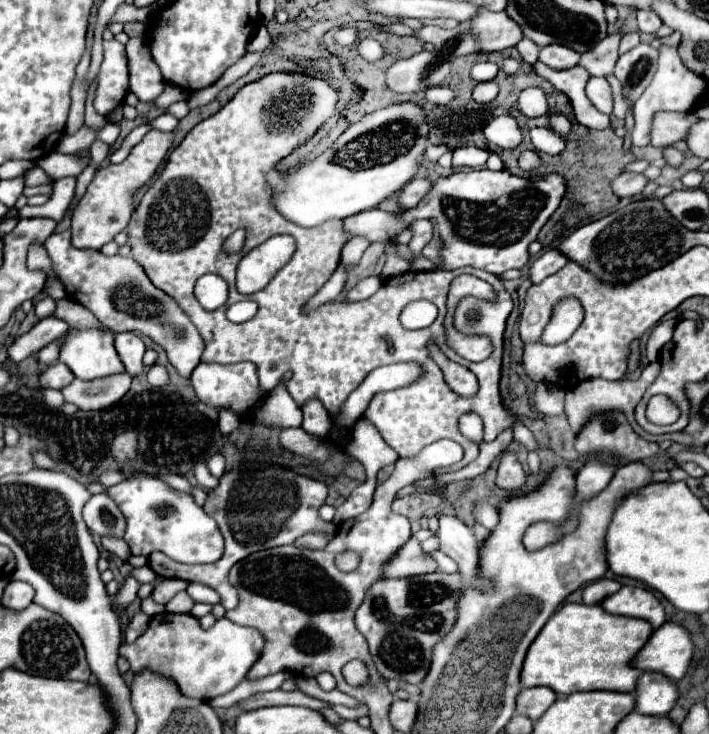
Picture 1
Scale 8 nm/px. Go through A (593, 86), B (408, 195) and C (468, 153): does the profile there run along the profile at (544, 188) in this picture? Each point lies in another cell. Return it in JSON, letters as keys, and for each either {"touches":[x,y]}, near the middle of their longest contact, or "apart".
{"A":"apart","B":{"touches":[420,200]},"C":{"touches":[476,169]}}

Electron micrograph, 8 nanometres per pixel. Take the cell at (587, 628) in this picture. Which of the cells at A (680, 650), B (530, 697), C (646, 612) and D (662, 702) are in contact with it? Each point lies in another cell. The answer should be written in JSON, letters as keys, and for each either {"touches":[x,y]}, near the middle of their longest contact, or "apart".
{"A":{"touches":[637,653]},"B":{"touches":[543,686]},"C":{"touches":[626,616]},"D":{"touches":[636,681]}}

